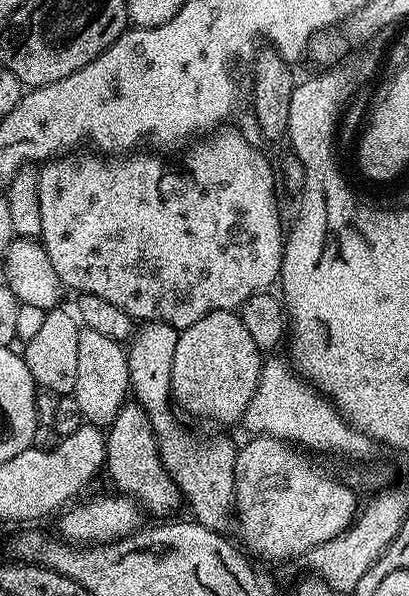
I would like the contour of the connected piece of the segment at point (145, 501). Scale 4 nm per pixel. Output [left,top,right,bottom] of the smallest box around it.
[104,401,182,514]

